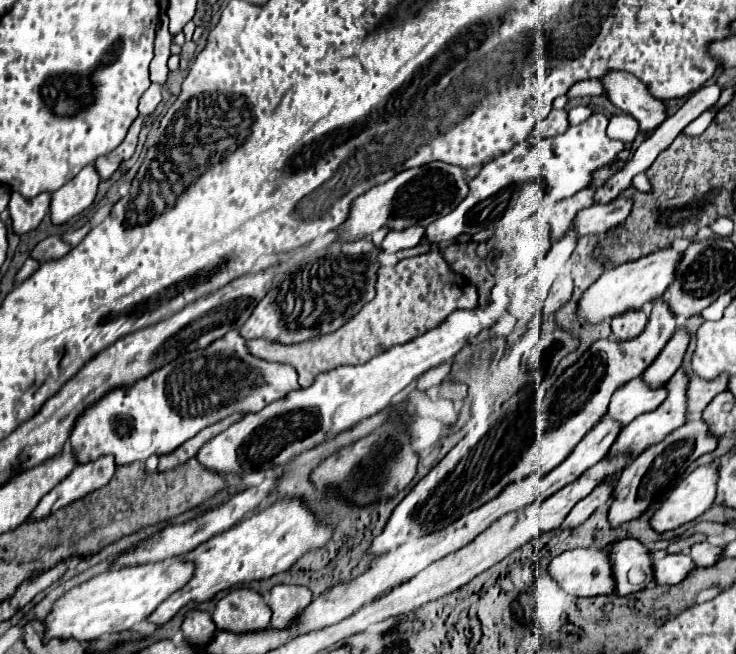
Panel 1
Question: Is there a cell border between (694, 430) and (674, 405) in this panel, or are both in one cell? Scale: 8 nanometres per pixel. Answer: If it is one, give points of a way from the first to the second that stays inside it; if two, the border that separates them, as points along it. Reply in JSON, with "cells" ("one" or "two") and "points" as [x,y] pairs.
{"cells":"two","points":[[634,457],[648,449],[648,447],[660,443],[666,435],[685,425],[687,421]]}

